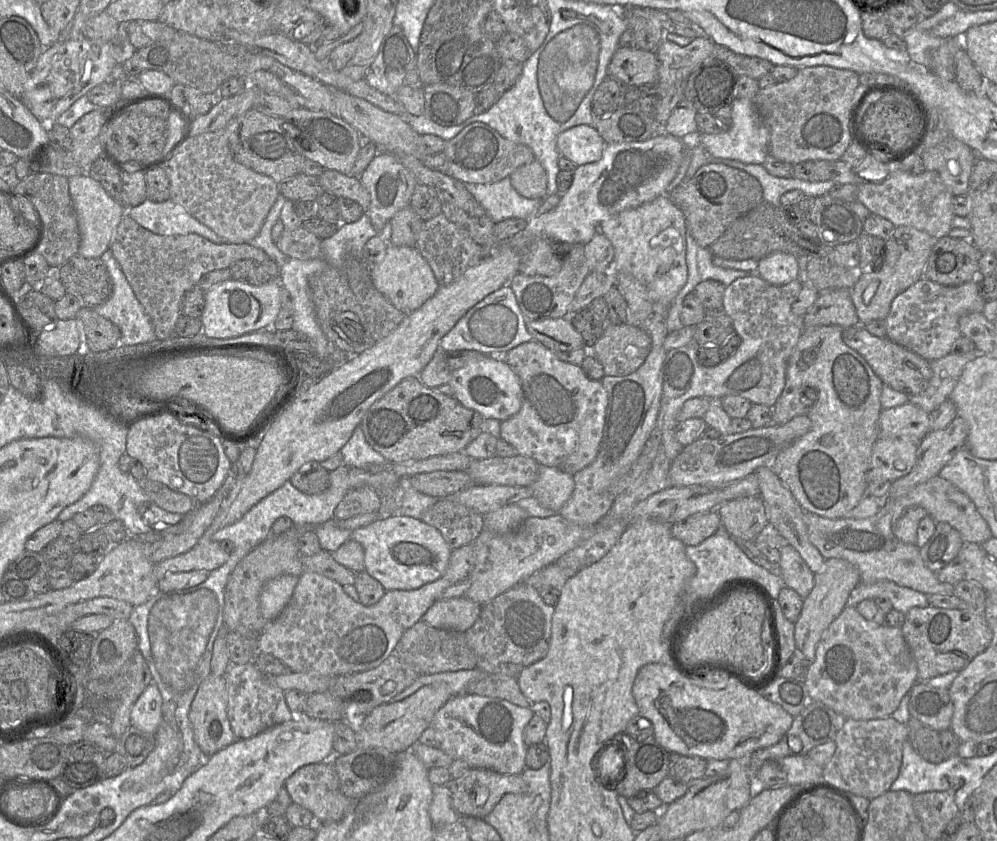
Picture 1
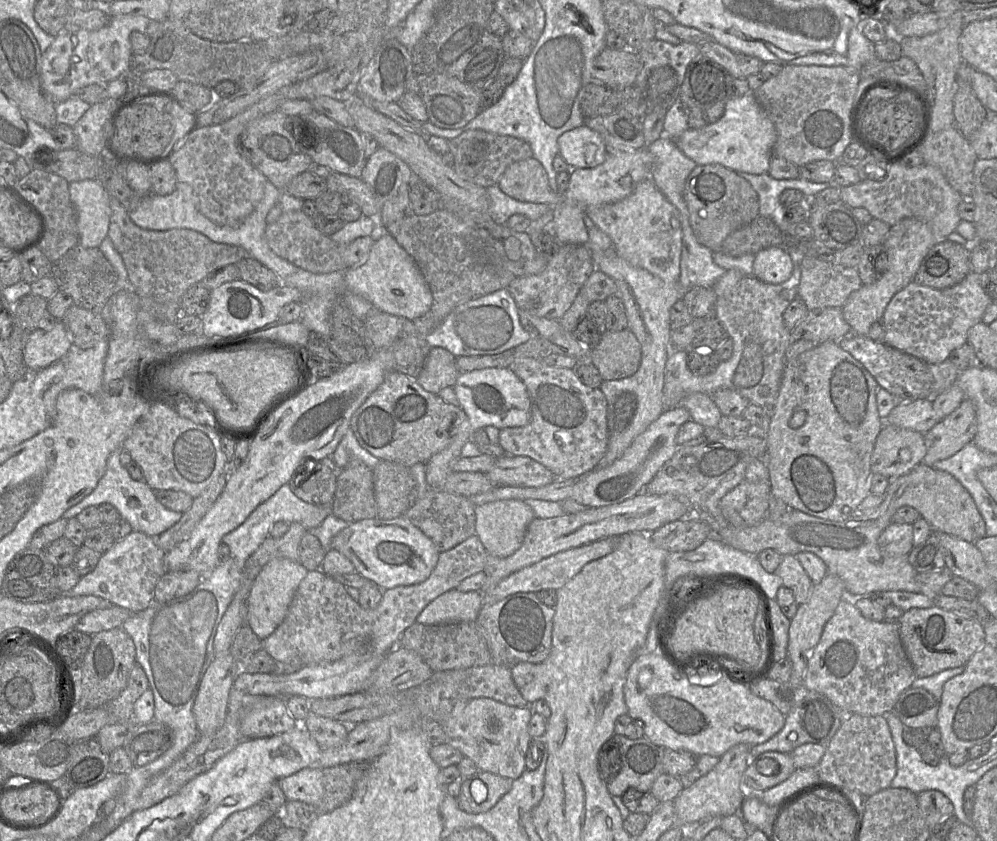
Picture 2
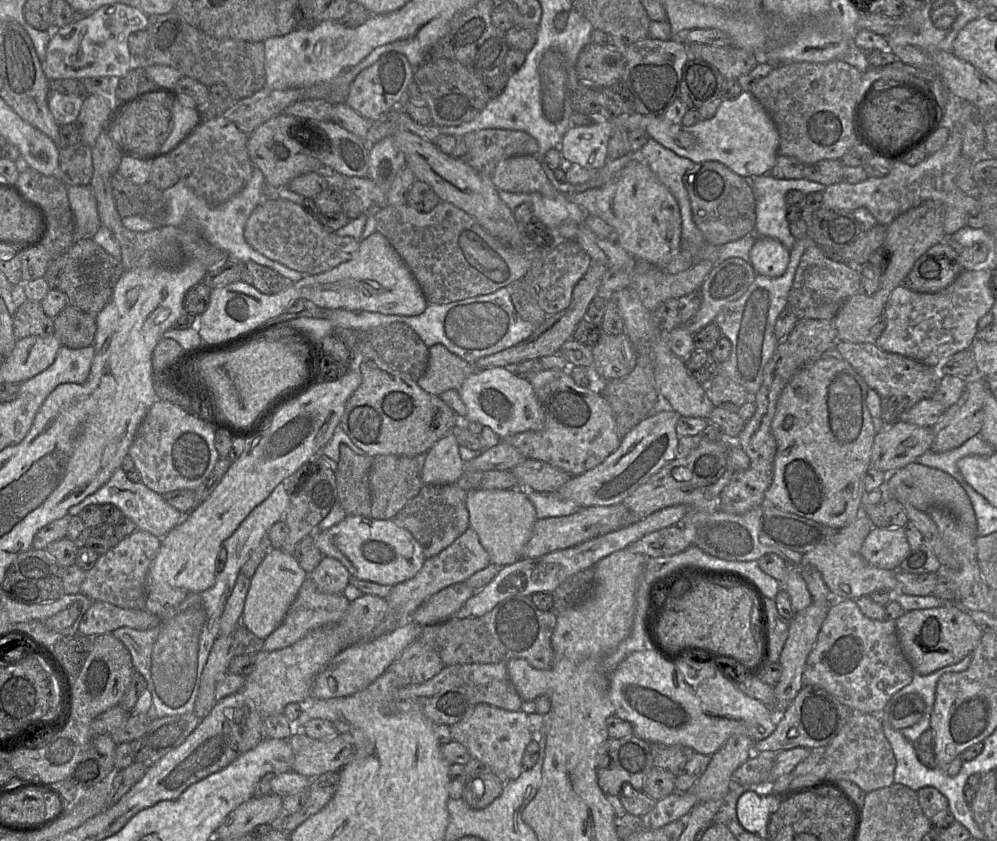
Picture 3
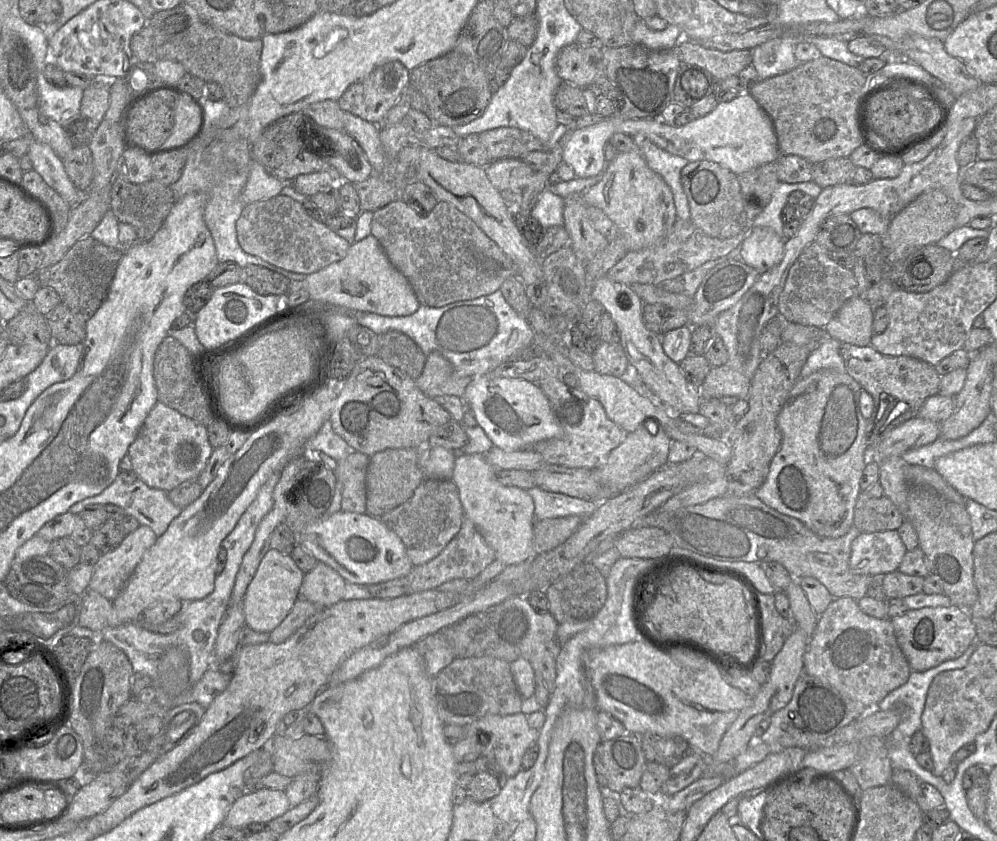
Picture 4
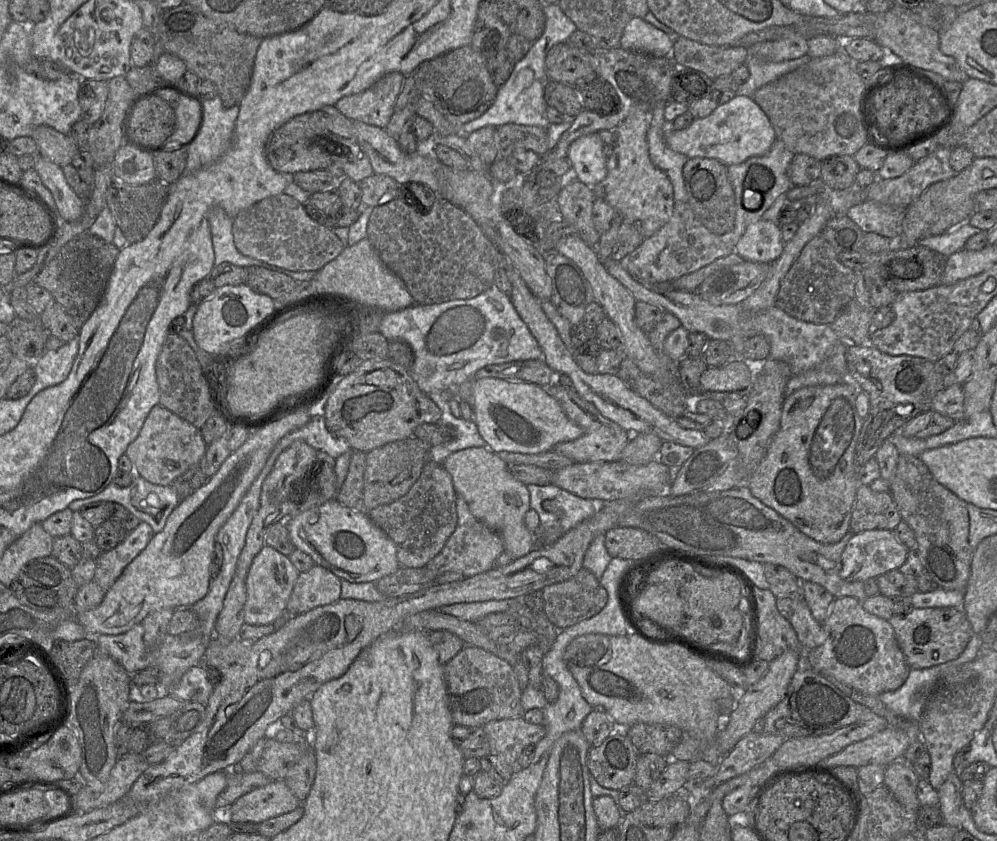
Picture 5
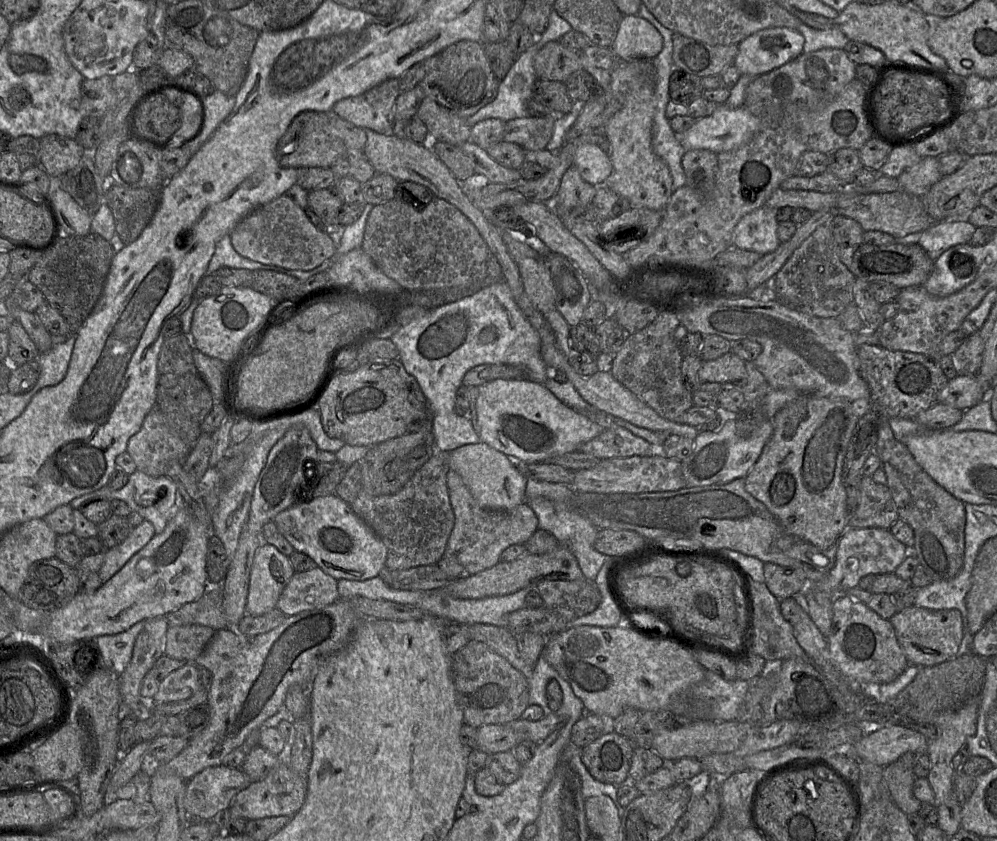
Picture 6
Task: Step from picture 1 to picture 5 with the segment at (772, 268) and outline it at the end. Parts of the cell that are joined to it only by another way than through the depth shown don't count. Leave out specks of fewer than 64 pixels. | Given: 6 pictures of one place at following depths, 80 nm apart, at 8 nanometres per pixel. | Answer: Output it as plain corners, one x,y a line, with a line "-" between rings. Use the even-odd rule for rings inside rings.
760,219
746,228
734,252
745,261
772,263
782,254
784,244
780,226

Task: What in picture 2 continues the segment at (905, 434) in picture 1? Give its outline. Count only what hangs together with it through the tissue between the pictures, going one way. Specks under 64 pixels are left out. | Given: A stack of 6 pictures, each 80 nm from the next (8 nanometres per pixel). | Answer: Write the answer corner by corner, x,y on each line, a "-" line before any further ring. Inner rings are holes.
929,399
901,401
884,420
885,423
925,434
938,421
933,402

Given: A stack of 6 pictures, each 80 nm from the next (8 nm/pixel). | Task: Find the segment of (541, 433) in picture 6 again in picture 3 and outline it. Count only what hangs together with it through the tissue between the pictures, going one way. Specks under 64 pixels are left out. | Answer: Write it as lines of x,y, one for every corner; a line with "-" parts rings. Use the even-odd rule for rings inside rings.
506,367
474,369
458,393
467,409
466,422
489,427
501,440
512,434
540,430
544,426
544,413
532,385
526,377

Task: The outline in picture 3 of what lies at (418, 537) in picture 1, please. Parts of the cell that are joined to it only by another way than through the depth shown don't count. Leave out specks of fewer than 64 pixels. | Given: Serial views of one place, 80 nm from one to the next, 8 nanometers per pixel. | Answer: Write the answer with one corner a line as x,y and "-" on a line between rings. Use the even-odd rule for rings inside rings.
346,516
344,520
320,533
315,528
310,534
315,545
324,556
339,560
349,571
350,575
366,581
382,585
394,586
413,578
422,568
426,558
420,544
405,528
395,524
393,519
379,520
372,517

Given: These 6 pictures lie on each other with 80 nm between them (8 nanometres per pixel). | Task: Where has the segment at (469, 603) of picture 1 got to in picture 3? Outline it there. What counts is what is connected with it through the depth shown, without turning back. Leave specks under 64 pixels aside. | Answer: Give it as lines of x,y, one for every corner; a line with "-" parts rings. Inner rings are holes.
464,582
445,587
422,603
413,613
412,622
421,626
444,622
459,611
474,593

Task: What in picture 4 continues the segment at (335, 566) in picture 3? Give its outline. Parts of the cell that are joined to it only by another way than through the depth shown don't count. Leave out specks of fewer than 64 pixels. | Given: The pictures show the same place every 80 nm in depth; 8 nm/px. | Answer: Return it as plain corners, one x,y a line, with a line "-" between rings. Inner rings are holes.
318,561
315,567
305,573
299,590
299,598
311,601
319,606
331,606
343,599
346,580
330,565

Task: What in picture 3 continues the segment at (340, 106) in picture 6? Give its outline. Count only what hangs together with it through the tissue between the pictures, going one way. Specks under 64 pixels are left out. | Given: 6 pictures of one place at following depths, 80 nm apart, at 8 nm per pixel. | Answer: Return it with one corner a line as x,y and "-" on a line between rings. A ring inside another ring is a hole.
396,51
386,52
355,77
345,103
362,117
374,122
404,102
408,86
413,81
414,70
405,55

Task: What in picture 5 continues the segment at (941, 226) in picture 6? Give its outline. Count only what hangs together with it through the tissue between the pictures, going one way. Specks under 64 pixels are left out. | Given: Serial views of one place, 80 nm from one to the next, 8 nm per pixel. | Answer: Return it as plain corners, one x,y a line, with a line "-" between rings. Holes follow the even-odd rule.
964,222
945,233
923,238
917,245
927,247
948,257
951,254
964,249
966,241
973,235
978,234
981,229

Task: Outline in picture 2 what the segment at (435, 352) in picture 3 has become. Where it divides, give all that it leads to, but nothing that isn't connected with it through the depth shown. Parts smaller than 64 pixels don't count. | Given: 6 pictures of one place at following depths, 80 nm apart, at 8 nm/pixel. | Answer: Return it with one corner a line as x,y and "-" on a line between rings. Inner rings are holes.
433,347
417,375
417,382
427,392
437,395
443,388
453,387
459,374
456,357
444,348

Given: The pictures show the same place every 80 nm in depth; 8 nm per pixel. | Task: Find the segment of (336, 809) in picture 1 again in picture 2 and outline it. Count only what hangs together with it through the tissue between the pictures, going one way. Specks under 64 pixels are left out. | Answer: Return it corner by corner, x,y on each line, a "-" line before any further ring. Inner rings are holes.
305,767
296,773
278,780
287,801
301,801
319,805
324,796
323,769

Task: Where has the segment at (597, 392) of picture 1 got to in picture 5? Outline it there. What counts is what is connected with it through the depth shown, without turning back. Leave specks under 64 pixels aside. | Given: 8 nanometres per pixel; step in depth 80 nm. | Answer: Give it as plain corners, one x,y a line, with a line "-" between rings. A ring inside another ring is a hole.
551,383
544,388
559,403
567,417
583,430
583,434
579,438
558,443
550,451
566,456
575,463
612,462
620,459
630,439
629,432
604,417
594,404
581,398
573,387
566,387
560,383

